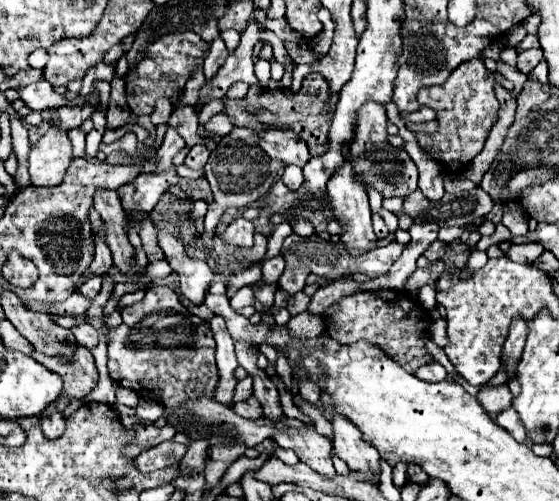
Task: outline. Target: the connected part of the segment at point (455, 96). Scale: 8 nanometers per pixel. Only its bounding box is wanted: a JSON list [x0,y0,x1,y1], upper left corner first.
[418,57,500,173]

